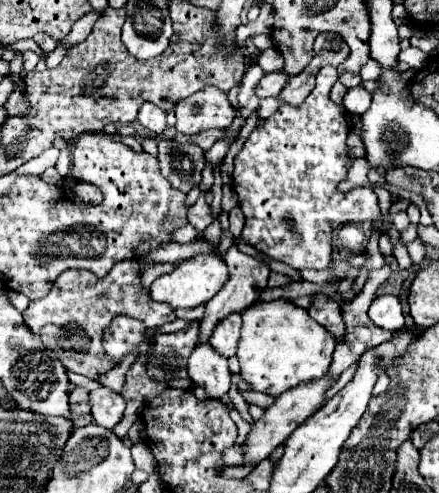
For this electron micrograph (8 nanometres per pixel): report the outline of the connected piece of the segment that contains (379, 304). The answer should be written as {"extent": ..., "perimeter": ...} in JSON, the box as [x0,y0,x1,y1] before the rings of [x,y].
{"extent":[368,296,404,332],"perimeter":[[[396,296],[374,298],[374,302],[370,304],[370,310],[368,310],[368,316],[382,330],[400,332],[404,328],[404,314],[402,314],[402,306]]]}

